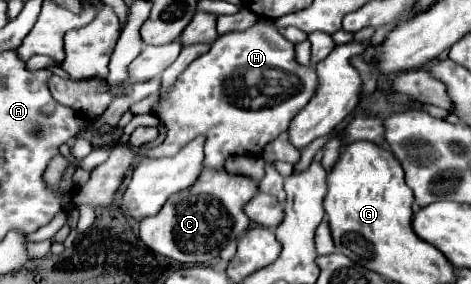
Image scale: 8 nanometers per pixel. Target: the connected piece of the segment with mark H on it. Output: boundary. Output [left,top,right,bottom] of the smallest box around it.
[146,19,316,169]

